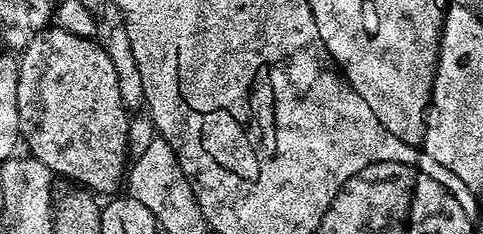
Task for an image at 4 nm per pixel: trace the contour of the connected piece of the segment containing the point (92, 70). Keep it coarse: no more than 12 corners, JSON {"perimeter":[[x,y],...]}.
{"perimeter":[[42,29],[18,58],[26,152],[120,192],[129,110],[98,40]]}

